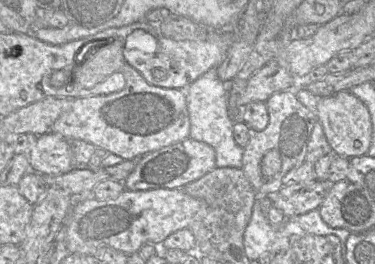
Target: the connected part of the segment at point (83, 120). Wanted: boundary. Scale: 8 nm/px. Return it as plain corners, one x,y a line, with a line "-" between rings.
125,64
120,72
126,80
126,85
121,91
76,98
72,108
57,119
49,133
57,133
66,139
73,138
89,142
125,160
140,159
147,153
189,138
190,119
184,90
151,85
129,64

